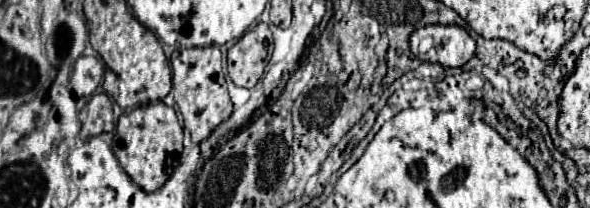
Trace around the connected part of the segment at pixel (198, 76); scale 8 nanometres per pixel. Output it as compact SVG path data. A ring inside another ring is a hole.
M205 46L205 48L187 48L177 50L171 56L171 68L173 68L173 96L175 104L179 106L183 114L183 124L191 134L191 140L195 144L209 138L209 134L231 116L233 104L229 100L227 84L221 72L221 52L217 46Z

